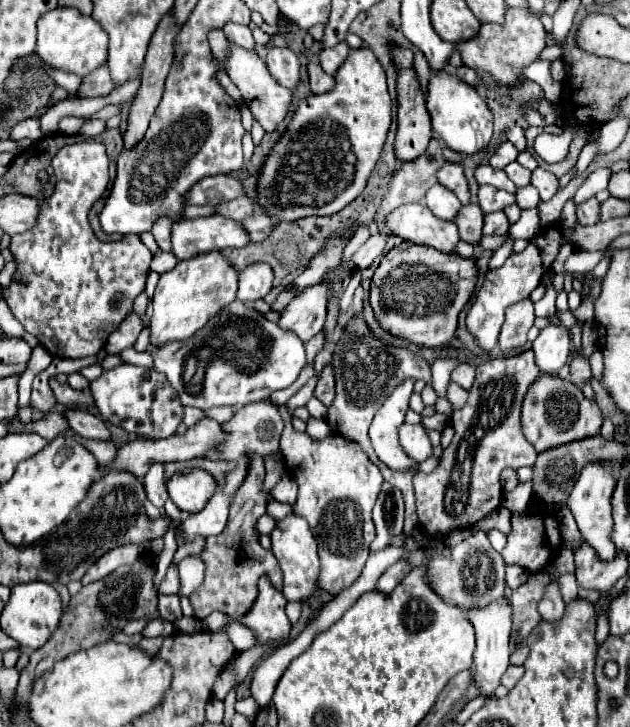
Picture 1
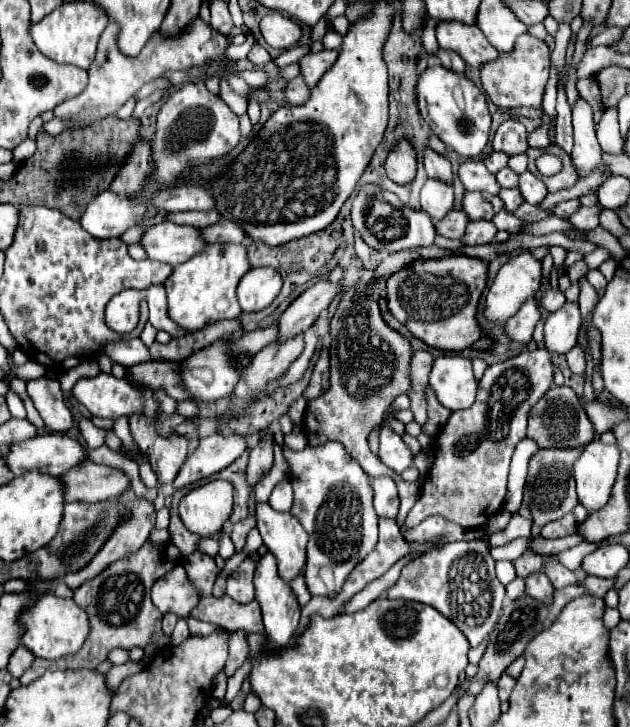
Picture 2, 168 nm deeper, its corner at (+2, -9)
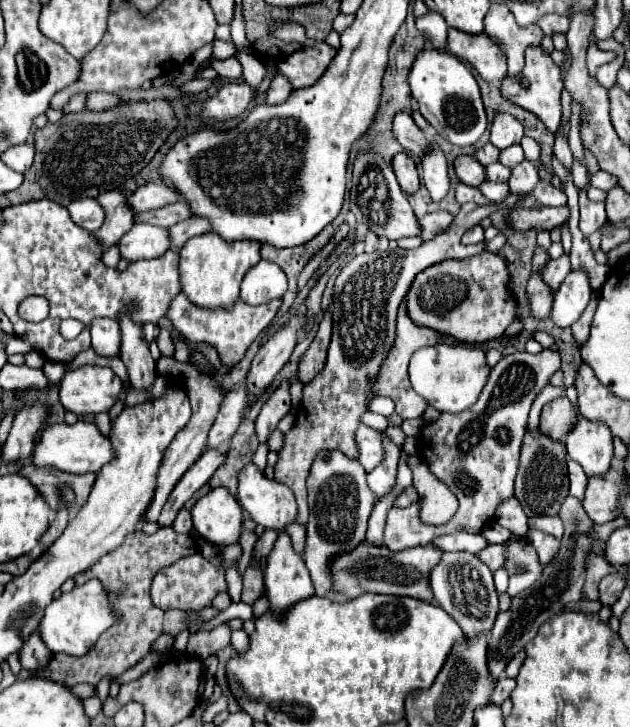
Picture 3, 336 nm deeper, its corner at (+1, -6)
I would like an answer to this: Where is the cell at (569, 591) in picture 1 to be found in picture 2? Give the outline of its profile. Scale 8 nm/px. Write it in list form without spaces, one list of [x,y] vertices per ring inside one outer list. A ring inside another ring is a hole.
[[[545,556],[543,572],[549,576],[549,580],[551,580],[551,584],[553,584],[555,590],[561,590],[561,588],[567,588],[567,586],[579,586],[579,584],[583,584],[581,578],[579,578],[575,572],[571,572],[571,570],[567,570],[565,566],[557,564],[553,556]]]

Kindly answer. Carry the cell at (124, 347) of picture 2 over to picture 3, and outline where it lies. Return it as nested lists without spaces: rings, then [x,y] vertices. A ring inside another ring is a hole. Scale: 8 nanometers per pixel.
[[[98,317],[90,323],[92,333],[92,347],[96,353],[114,357],[120,351],[120,327],[116,327],[114,319]]]

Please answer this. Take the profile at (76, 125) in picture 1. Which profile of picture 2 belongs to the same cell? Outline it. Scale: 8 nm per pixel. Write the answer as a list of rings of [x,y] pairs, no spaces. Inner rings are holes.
[[[197,18],[195,22],[191,22],[189,30],[183,30],[181,36],[177,38],[163,38],[159,32],[153,34],[153,38],[147,42],[147,46],[143,48],[139,58],[127,58],[123,54],[119,54],[117,46],[115,46],[115,26],[109,24],[105,28],[105,32],[101,34],[99,46],[97,46],[97,56],[89,68],[89,84],[87,88],[75,96],[69,98],[65,102],[61,102],[59,106],[55,106],[53,114],[57,118],[63,118],[69,122],[69,130],[77,130],[83,126],[91,126],[93,122],[99,122],[111,114],[115,114],[143,84],[159,78],[163,72],[167,70],[191,70],[191,68],[203,68],[201,78],[219,78],[219,80],[227,80],[231,90],[247,100],[257,100],[259,106],[269,102],[269,90],[267,88],[253,88],[249,86],[243,78],[239,70],[233,70],[231,66],[235,62],[231,62],[229,58],[225,58],[229,40],[227,36],[219,34],[217,30],[213,30],[211,26],[203,24],[201,18]]]

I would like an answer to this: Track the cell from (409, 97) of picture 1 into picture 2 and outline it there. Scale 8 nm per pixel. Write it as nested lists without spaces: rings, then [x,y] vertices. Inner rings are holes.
[[[407,138],[399,140],[393,146],[393,150],[387,156],[385,170],[387,170],[387,176],[395,184],[409,184],[415,178],[415,172],[417,172],[417,152],[415,152],[413,144]]]

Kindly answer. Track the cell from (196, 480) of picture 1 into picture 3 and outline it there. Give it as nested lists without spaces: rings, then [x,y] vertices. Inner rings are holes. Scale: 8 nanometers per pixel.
[[[218,487],[206,493],[192,507],[196,531],[216,545],[238,543],[242,535],[242,507],[228,489]]]

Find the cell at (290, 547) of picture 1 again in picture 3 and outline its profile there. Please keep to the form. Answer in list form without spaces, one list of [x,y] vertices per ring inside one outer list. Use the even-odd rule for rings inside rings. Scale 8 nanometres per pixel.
[[[246,463],[238,475],[238,501],[250,513],[250,517],[266,529],[284,531],[286,525],[294,523],[296,519],[296,499],[292,495],[292,489],[262,473],[254,463]]]

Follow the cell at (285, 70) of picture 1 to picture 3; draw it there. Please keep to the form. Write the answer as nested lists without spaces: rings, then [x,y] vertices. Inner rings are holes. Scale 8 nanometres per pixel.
[[[236,57],[230,59],[210,59],[210,67],[220,75],[220,77],[228,77],[228,79],[238,79],[242,77],[242,67],[238,63]]]

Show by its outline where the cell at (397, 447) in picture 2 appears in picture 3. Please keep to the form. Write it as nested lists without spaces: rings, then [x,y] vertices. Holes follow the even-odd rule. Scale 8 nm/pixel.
[[[360,425],[354,433],[354,441],[358,447],[358,461],[366,473],[370,473],[384,455],[384,447],[380,447],[380,433],[372,427]]]

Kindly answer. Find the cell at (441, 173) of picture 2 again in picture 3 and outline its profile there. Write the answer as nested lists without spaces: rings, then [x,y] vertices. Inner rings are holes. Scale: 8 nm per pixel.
[[[400,111],[394,115],[392,119],[392,133],[394,133],[394,139],[406,149],[406,151],[412,151],[414,155],[422,155],[424,147],[428,147],[428,139],[424,135],[424,131],[414,123],[414,119]]]

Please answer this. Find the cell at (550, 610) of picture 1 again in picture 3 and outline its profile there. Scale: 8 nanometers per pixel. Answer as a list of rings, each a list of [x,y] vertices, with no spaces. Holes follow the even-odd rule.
[[[510,535],[508,547],[506,547],[504,569],[508,571],[508,577],[510,577],[508,595],[514,597],[520,591],[532,587],[532,583],[536,583],[536,579],[540,579],[542,565],[538,561],[536,549],[530,543],[524,543],[516,535]]]

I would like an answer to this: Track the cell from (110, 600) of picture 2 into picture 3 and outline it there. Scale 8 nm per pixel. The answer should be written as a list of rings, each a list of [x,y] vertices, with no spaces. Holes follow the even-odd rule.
[[[162,527],[154,535],[146,535],[140,529],[136,529],[116,551],[104,555],[104,559],[96,563],[96,567],[90,567],[88,571],[78,573],[74,577],[76,585],[82,585],[92,577],[104,583],[108,593],[114,597],[114,603],[118,603],[118,613],[122,613],[122,619],[116,625],[112,625],[86,655],[82,657],[54,655],[54,659],[48,663],[42,675],[46,679],[54,679],[66,685],[90,683],[96,687],[102,677],[118,677],[126,669],[134,667],[142,657],[146,657],[146,653],[150,651],[150,645],[162,635],[164,611],[158,609],[150,599],[152,577],[160,569],[192,553],[194,553],[192,537],[176,533],[172,527]]]

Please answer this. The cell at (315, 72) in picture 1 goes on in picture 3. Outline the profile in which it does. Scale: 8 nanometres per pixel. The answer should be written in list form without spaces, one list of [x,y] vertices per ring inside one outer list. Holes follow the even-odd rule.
[[[278,73],[278,75],[272,79],[270,89],[266,91],[266,103],[270,103],[270,105],[284,103],[290,93],[292,93],[292,85],[288,83],[288,79],[284,79],[284,77]]]

